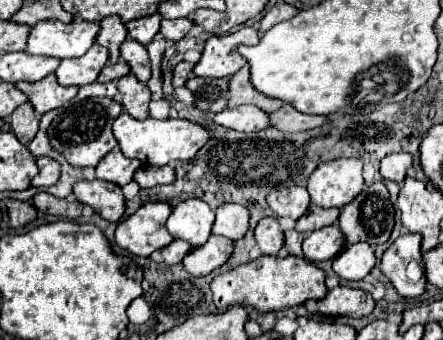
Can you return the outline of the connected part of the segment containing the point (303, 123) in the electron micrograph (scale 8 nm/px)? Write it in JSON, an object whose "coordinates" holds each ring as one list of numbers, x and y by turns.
{"coordinates":[[284,104,280,110,270,114,270,126,280,128,282,132,304,132,318,128,326,122,326,116,310,116,294,110,294,106]]}

